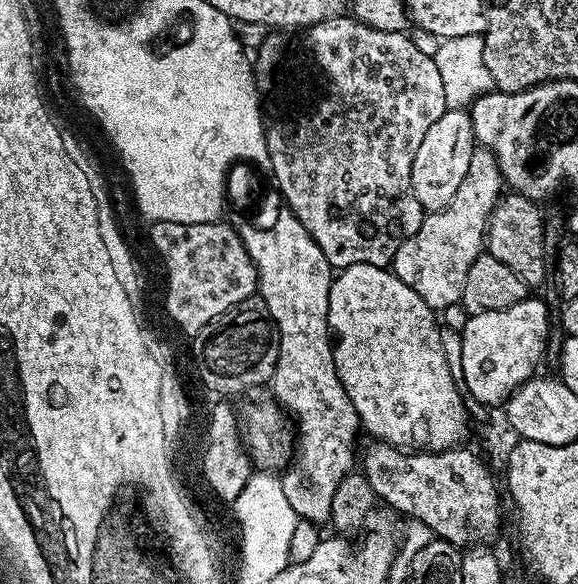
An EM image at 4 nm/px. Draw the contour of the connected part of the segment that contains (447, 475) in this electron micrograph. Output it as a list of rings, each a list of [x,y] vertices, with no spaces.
[[[374,441],[363,457],[361,454],[360,469],[368,483],[372,483],[379,502],[387,501],[396,512],[407,513],[407,518],[426,524],[439,538],[449,538],[449,533],[462,533],[465,529],[478,537],[494,537],[502,521],[498,514],[498,489],[490,478],[491,470],[485,464],[482,466],[473,451],[466,448],[424,453],[403,451],[396,445]]]

